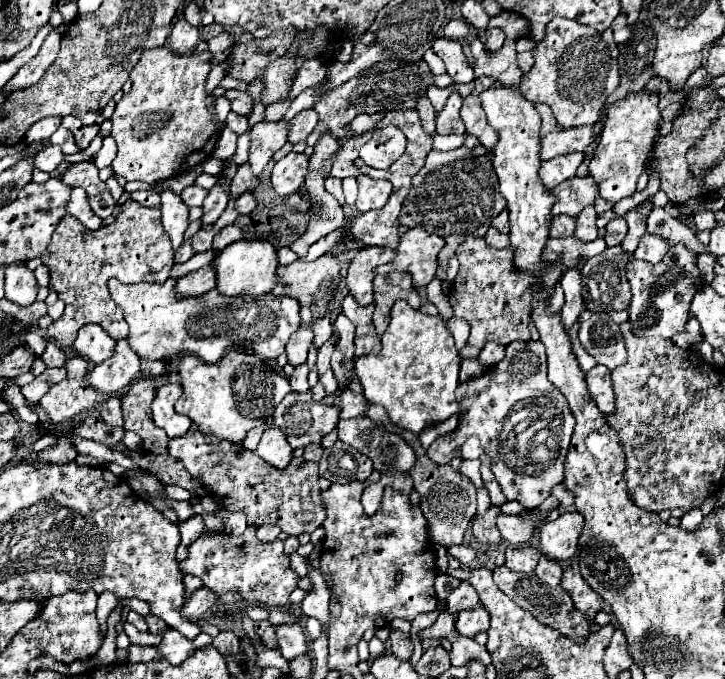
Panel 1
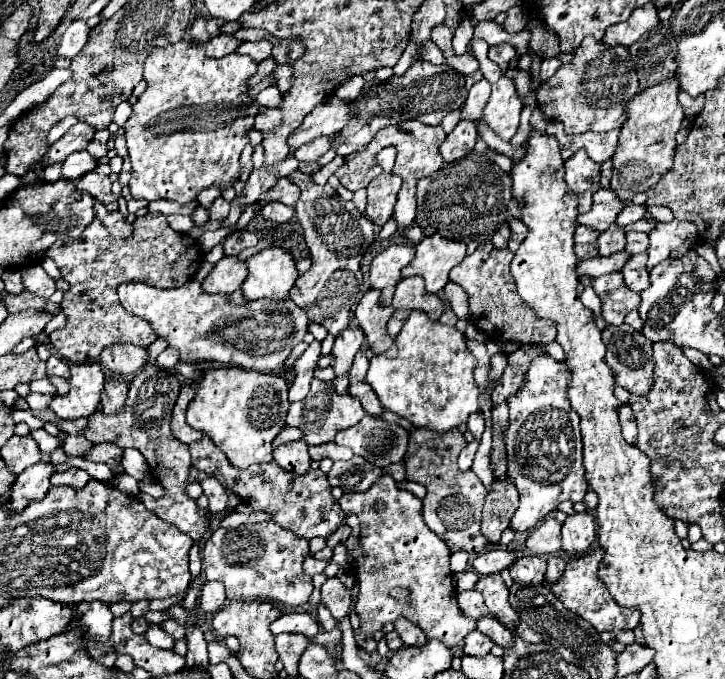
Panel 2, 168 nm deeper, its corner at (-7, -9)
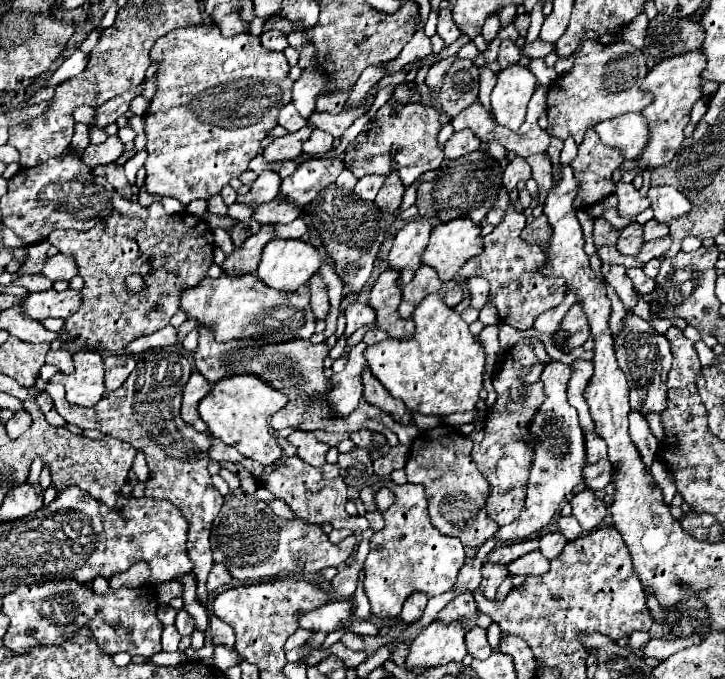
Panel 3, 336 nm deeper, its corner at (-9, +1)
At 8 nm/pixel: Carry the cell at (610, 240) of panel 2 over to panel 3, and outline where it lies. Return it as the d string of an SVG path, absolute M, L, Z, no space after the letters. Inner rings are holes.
M631 222L627 228L621 230L617 248L619 248L619 252L623 252L623 254L637 256L639 250L641 250L641 246L643 246L643 242L645 242L645 238L643 238L643 226L637 224L637 222Z

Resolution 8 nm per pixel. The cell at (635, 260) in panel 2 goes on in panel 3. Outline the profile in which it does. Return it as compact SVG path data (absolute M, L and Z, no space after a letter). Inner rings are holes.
M629 268L629 270L627 270L627 276L633 280L635 294L645 296L645 294L651 294L651 292L653 292L653 288L655 288L655 280L647 278L647 276L643 274L641 268Z

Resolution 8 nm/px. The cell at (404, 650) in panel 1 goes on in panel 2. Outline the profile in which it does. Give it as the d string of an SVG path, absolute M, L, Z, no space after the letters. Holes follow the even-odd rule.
M401 618L395 622L395 632L399 634L399 638L403 640L403 646L417 646L417 648L423 648L423 644L427 642L425 640L425 634L421 632L421 628L417 628L417 624Z

